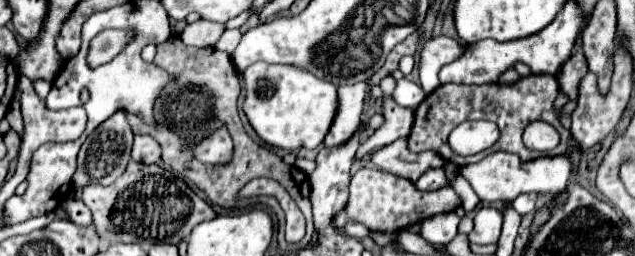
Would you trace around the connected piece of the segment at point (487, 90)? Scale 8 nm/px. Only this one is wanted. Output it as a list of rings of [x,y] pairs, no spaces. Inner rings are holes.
[[[527,75],[521,77],[517,83],[487,83],[487,85],[441,85],[437,87],[437,91],[433,91],[431,95],[427,95],[427,99],[417,107],[415,111],[415,123],[413,129],[409,133],[409,149],[413,153],[421,153],[421,151],[437,151],[445,161],[455,163],[457,167],[469,165],[469,163],[477,163],[481,161],[487,153],[495,153],[495,151],[507,151],[507,153],[517,153],[521,159],[537,159],[537,157],[553,157],[553,155],[563,155],[567,149],[567,141],[569,141],[569,131],[561,125],[559,119],[559,111],[553,107],[555,99],[559,95],[559,87],[557,87],[557,77],[555,75]],[[469,119],[487,119],[499,125],[501,129],[501,137],[499,141],[487,149],[481,151],[473,157],[461,157],[461,155],[449,155],[449,145],[447,145],[447,137],[449,133],[463,121]],[[535,121],[549,121],[551,125],[555,125],[555,129],[561,135],[561,143],[553,149],[553,151],[529,151],[523,141],[523,129]]]

